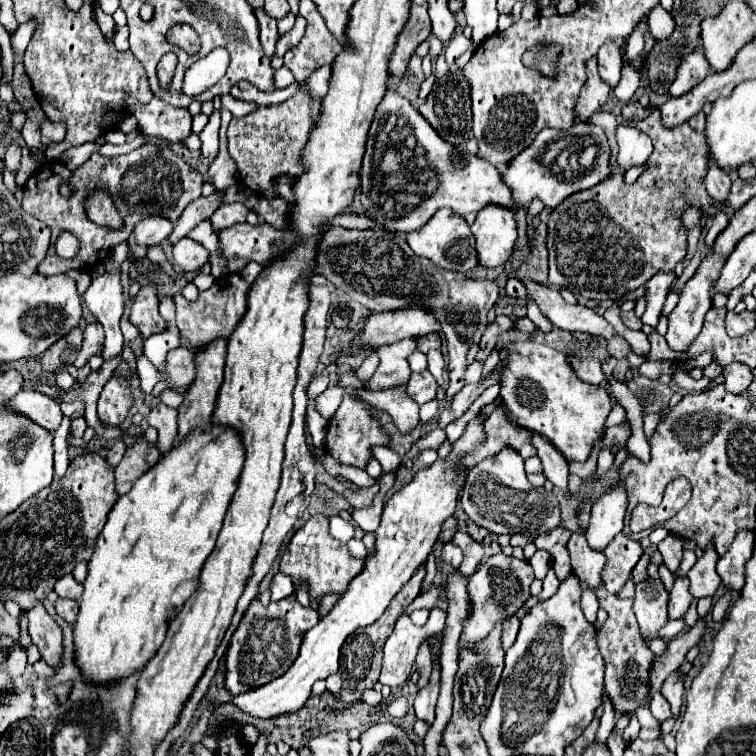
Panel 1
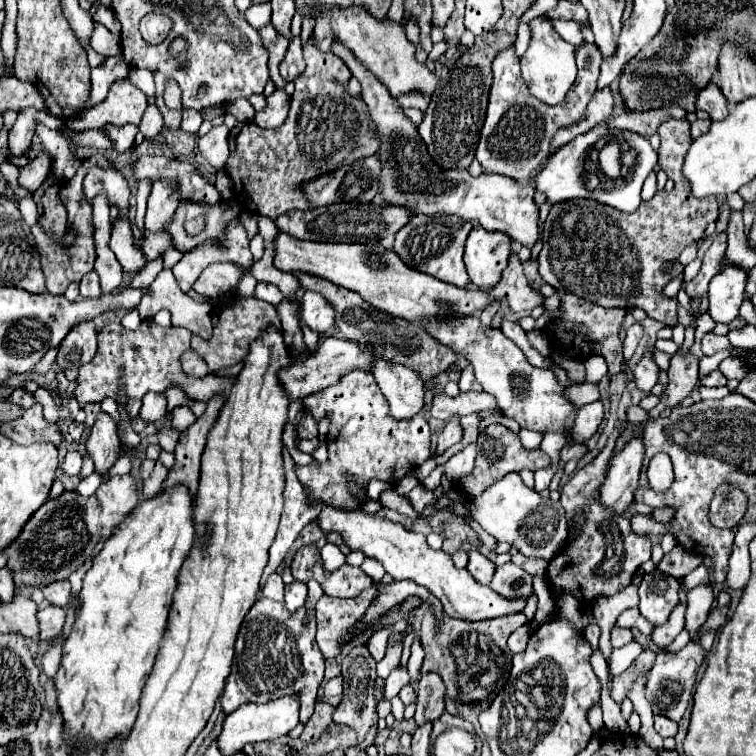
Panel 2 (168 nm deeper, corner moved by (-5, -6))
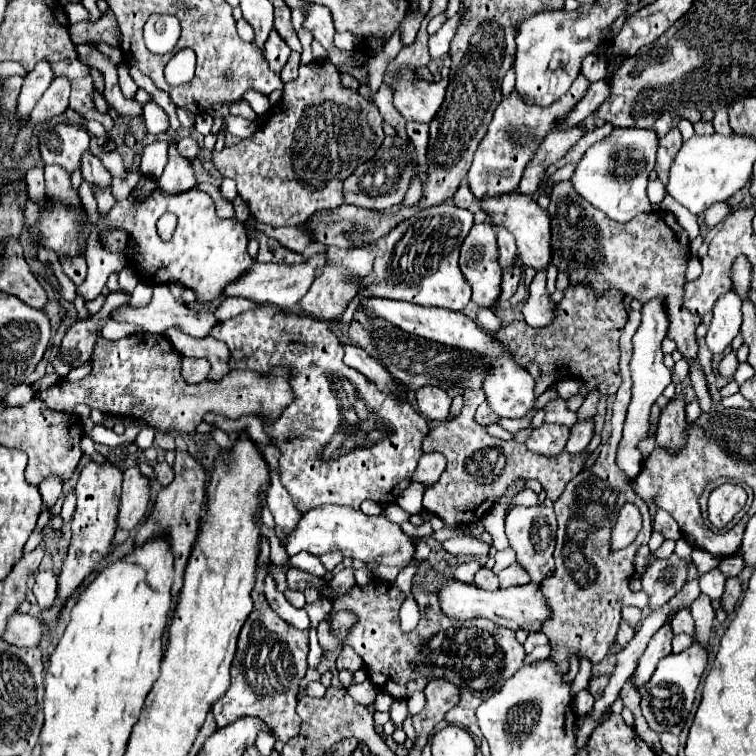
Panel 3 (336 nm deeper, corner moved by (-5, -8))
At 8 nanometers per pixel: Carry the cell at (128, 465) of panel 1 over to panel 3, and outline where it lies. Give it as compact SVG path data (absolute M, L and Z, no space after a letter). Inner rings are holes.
M162 461L162 463L158 463L156 467L154 467L154 471L156 471L156 477L158 477L158 481L166 487L168 483L172 483L172 479L174 479L174 469L166 463L166 461Z

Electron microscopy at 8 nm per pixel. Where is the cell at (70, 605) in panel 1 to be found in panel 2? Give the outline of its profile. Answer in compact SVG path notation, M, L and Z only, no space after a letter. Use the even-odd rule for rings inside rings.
M50 605L42 611L38 611L38 617L40 617L40 639L50 639L60 633L60 629L64 625L66 609Z

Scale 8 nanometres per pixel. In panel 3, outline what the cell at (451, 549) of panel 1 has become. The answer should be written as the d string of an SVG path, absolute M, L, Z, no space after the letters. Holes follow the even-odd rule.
M468 561L468 563L464 563L464 565L460 565L458 569L456 569L456 579L460 579L462 583L473 584L474 576L476 572L480 569L480 565L476 563L476 561Z

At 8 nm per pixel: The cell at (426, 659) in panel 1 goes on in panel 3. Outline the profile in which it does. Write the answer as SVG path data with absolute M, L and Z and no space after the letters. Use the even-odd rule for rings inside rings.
M434 679L426 685L424 697L426 697L424 709L412 717L414 729L418 733L418 741L414 749L418 751L424 749L424 745L428 743L428 737L434 733L436 725L444 719L446 711L450 711L460 701L460 691L454 683L446 679Z

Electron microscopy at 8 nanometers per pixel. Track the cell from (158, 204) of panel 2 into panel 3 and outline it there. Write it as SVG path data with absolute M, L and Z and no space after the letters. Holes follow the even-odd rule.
M172 139L170 147L168 147L168 165L166 165L162 177L158 179L158 187L164 193L180 193L180 191L192 189L194 185L196 185L194 169L190 165L190 161L180 155L180 151L176 147L176 139Z

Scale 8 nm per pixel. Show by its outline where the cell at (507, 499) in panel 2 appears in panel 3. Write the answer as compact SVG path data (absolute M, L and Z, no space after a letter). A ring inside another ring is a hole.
M512 507L506 515L506 535L510 547L516 551L518 563L526 569L532 583L542 583L554 571L554 537L556 537L556 515L550 507Z

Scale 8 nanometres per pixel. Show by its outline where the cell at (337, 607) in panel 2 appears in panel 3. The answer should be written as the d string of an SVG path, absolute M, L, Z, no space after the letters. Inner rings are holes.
M376 579L376 583L368 583L368 585L356 585L356 587L352 587L352 591L348 591L348 595L340 595L340 597L336 597L332 603L332 610L328 614L328 617L324 619L317 627L317 636L319 643L323 650L333 650L337 647L337 640L331 634L330 631L330 617L331 613L335 613L337 611L352 611L352 613L356 613L358 615L358 623L356 623L356 627L350 631L350 637L348 637L348 643L354 647L354 651L362 657L362 661L364 661L364 669L368 671L368 679L376 685L376 689L378 691L384 691L384 693L388 693L390 697L394 697L394 699L408 699L410 694L414 691L423 691L428 685L428 681L430 679L436 679L436 677L442 677L442 679L448 679L448 681L452 681L452 683L456 683L458 685L458 689L460 689L460 695L462 695L462 699L460 699L460 703L456 705L456 707L452 708L445 715L445 720L450 723L456 723L456 725L462 725L468 733L472 733L472 735L476 735L476 737L480 737L480 729L478 729L478 723L476 723L476 709L478 709L478 705L484 701L484 699L488 699L488 695L492 695L492 691L494 689L500 689L504 683L506 683L506 679L510 679L520 667L522 667L522 659L524 659L524 647L516 641L516 637L514 637L514 633L512 631L508 631L508 629L502 629L502 627L496 627L492 621L488 621L488 619L468 619L468 621L452 621L452 619L448 619L444 613L442 613L442 609L440 609L440 601L438 601L438 595L434 593L434 591L428 591L422 583L418 583L418 581L414 581L412 583L412 595L414 595L414 601L418 603L418 609L420 609L420 621L418 621L418 627L414 629L414 631L410 631L410 633L404 633L402 629L400 629L400 617L398 617L398 609L400 609L400 605L404 603L404 599L406 599L406 595L396 587L396 583L388 583L388 581L380 581L380 579Z

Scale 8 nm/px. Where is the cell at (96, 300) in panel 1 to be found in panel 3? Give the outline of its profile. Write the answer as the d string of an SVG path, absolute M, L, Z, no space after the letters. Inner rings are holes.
M88 151L88 155L84 155L80 171L86 181L90 181L92 185L98 185L98 187L108 187L112 181L112 175L108 173L108 169L102 165L102 161L92 151Z

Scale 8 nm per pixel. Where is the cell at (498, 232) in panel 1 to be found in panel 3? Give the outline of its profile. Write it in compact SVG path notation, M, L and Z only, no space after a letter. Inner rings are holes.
M478 223L470 229L468 237L460 249L460 271L464 279L472 287L472 301L478 307L492 307L500 297L500 283L502 283L502 269L498 265L498 245L496 245L496 231L490 223Z

